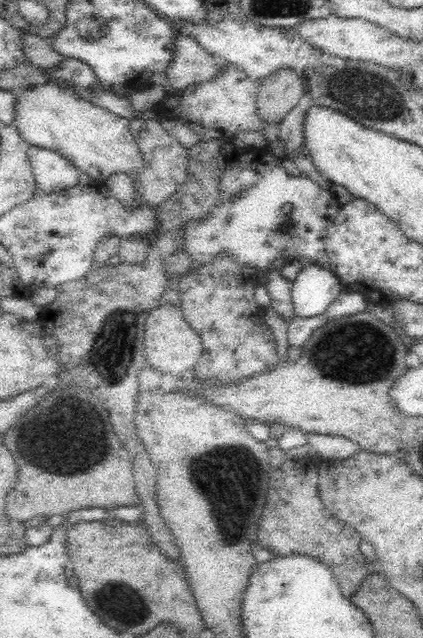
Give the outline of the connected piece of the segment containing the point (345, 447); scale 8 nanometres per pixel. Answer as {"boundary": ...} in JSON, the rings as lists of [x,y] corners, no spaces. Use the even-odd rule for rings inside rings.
{"boundary":[[[307,433],[307,444],[313,456],[321,459],[344,459],[359,450],[358,444],[351,439],[323,433]]]}

